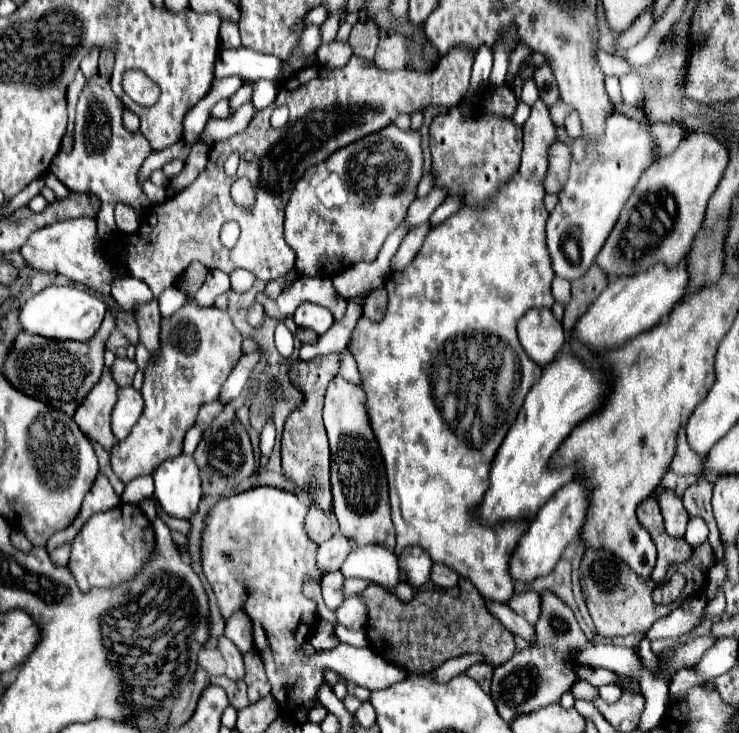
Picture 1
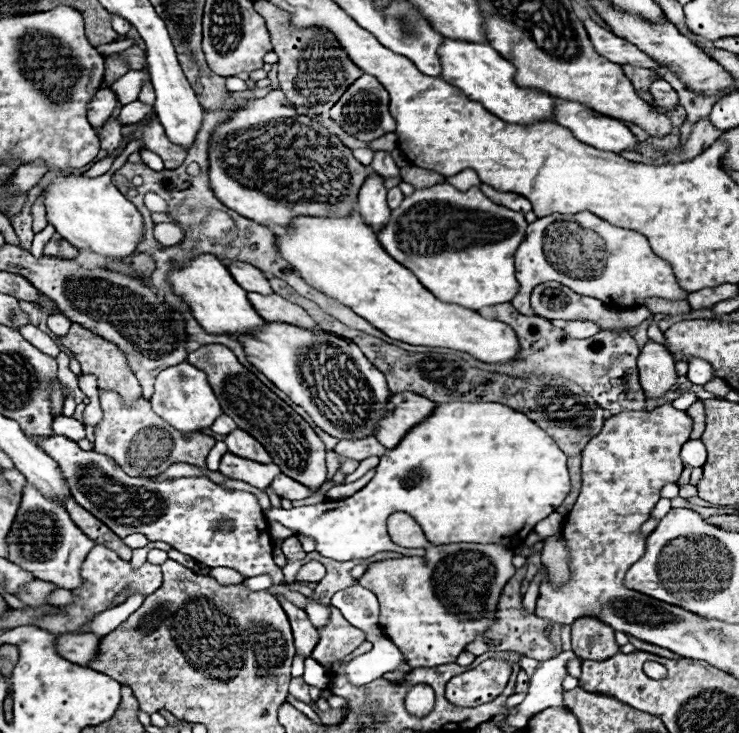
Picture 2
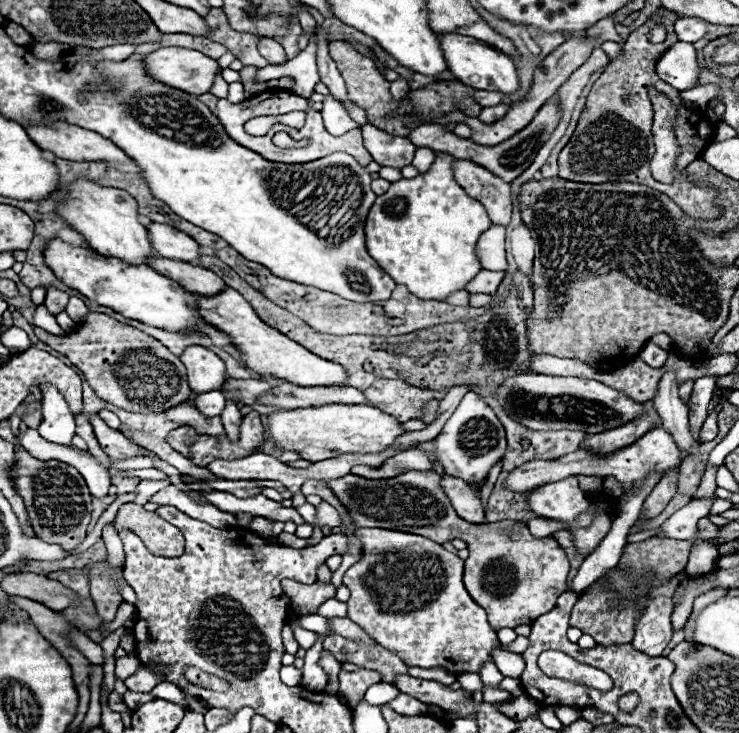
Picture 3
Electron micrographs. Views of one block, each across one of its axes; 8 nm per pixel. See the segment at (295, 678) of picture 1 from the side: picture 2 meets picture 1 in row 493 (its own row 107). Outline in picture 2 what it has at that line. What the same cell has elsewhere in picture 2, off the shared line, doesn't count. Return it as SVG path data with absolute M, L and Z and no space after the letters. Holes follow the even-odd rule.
M272 90L268 96L244 104L228 122L216 128L210 140L212 190L222 204L258 224L288 228L296 216L350 216L368 174L372 174L372 170L360 164L338 136L286 104L282 90Z

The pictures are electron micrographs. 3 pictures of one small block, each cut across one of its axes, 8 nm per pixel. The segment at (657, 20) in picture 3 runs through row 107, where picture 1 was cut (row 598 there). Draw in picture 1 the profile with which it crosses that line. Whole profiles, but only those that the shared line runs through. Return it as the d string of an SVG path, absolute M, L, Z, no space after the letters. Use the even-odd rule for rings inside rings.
M586 548L586 554L580 564L580 582L582 592L590 610L590 616L596 624L600 636L614 638L614 636L628 636L634 632L646 632L656 620L668 616L672 608L680 604L682 598L672 602L670 606L656 606L652 600L652 590L656 582L652 578L640 578L634 574L624 562L614 558L610 552L596 552Z

